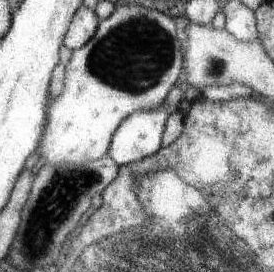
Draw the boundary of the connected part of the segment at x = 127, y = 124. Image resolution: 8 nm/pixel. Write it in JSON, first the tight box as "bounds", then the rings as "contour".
{"bounds":[106,102,168,166],"contour":[[[163,102],[157,109],[137,110],[130,113],[113,132],[106,156],[118,166],[122,166],[153,155],[161,148],[163,126],[168,115]]]}

